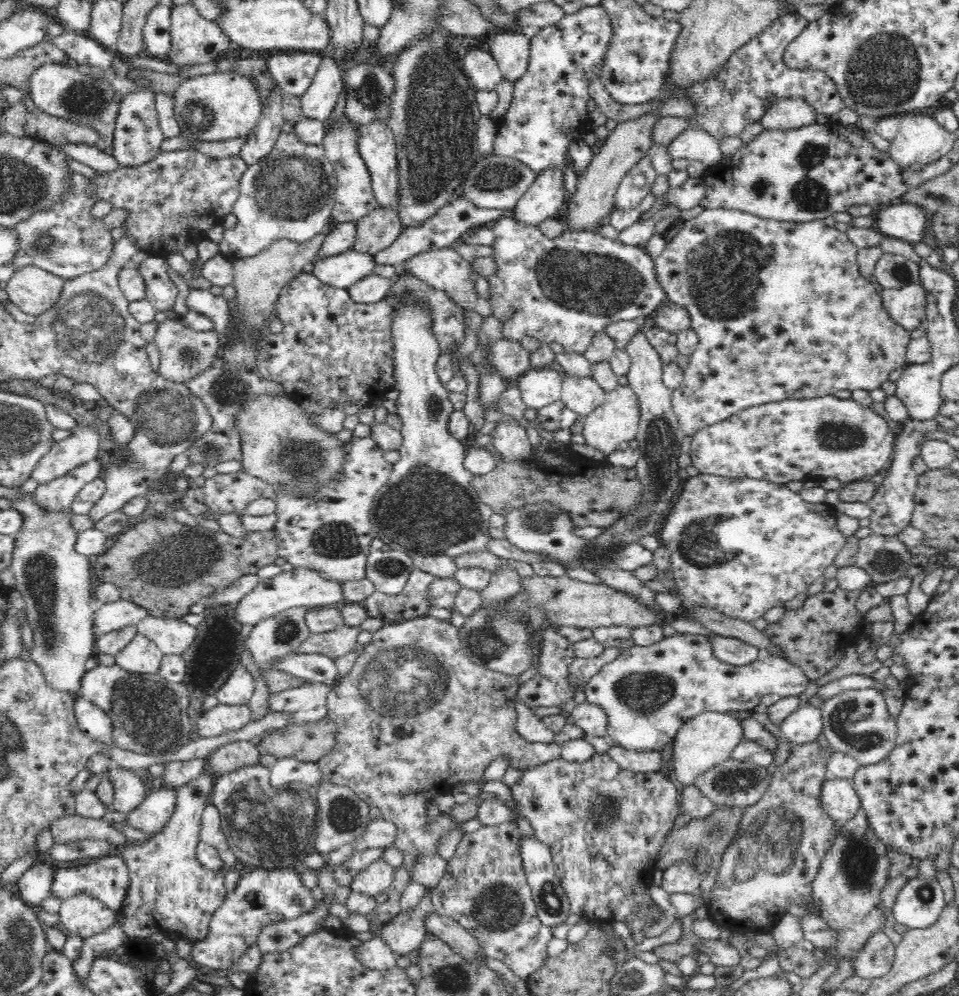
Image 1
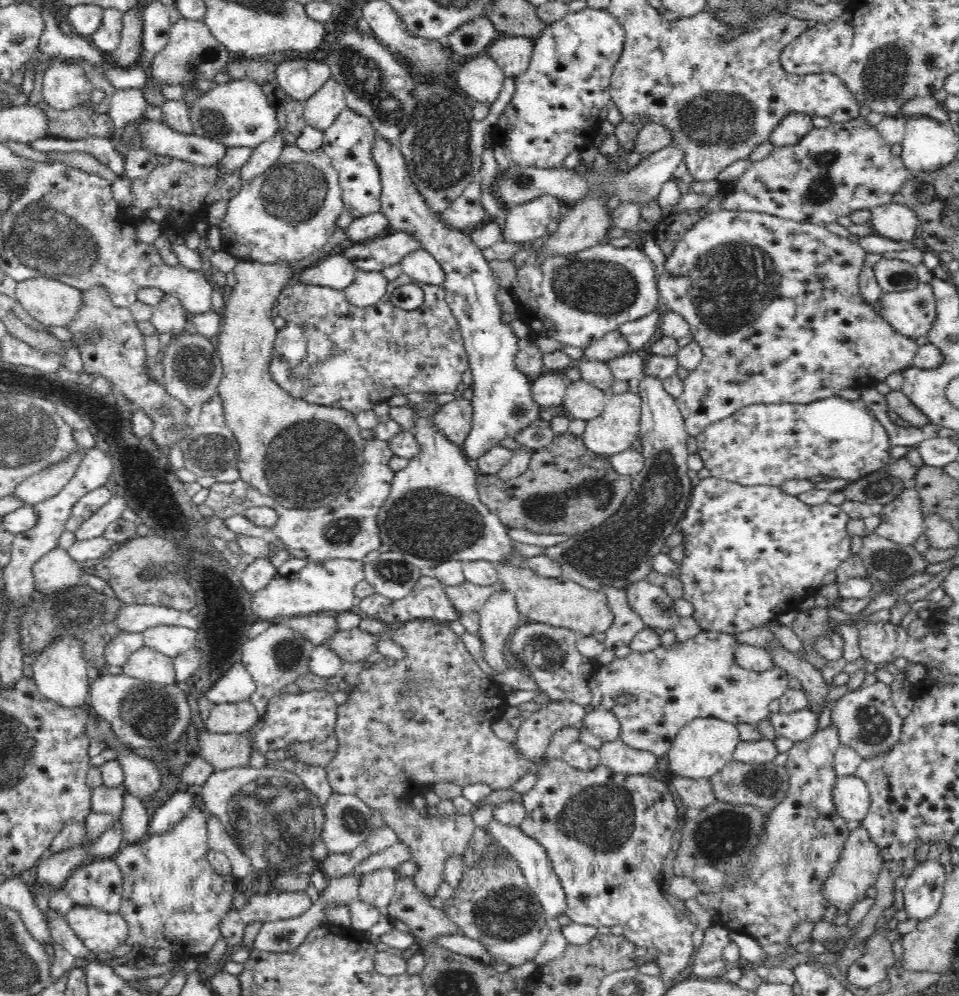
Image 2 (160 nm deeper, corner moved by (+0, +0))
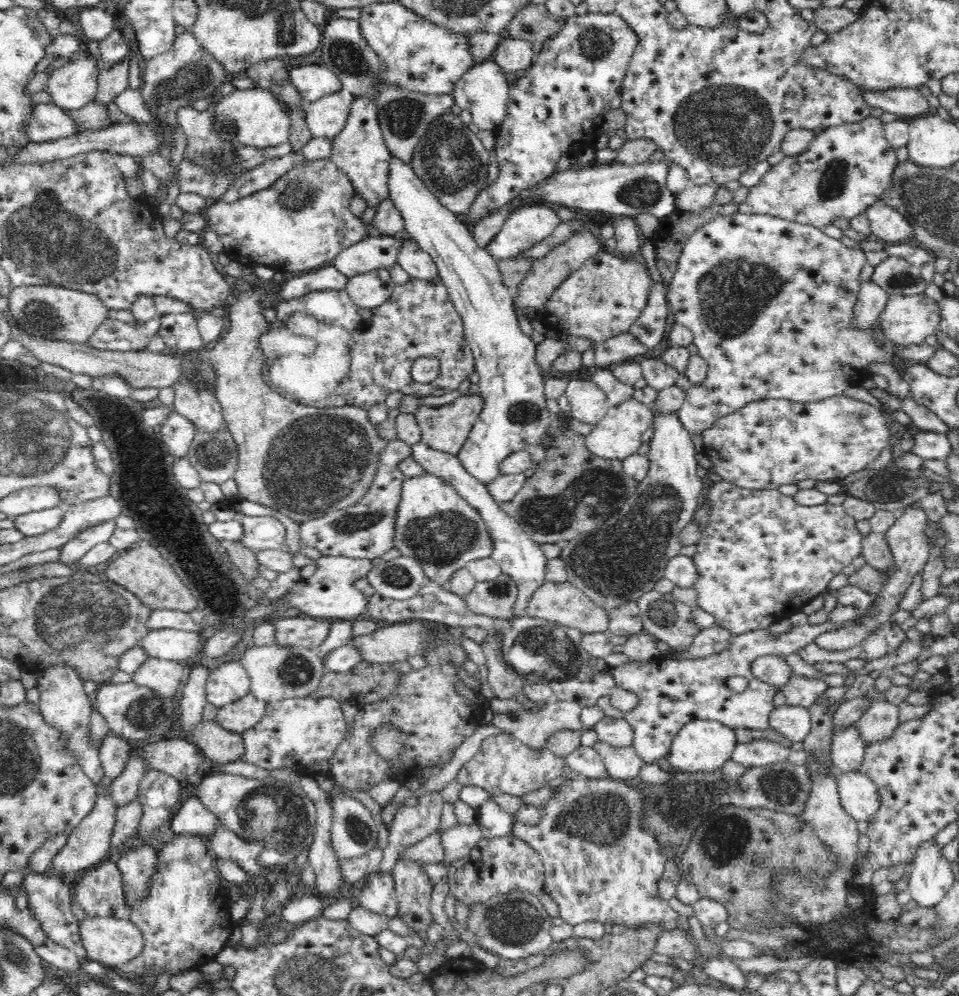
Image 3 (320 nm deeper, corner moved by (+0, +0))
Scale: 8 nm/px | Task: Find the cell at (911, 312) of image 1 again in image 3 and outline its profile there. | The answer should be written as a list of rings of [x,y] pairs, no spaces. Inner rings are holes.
[[[924,292],[914,295],[889,295],[886,308],[879,316],[877,329],[889,340],[898,350],[912,346],[912,344],[922,344],[931,334],[935,334],[941,321],[940,305]]]

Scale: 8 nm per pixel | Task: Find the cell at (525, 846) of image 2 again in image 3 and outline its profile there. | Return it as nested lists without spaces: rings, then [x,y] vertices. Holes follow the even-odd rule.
[[[491,797],[477,811],[476,823],[487,839],[513,834],[513,821],[513,816],[506,813]]]

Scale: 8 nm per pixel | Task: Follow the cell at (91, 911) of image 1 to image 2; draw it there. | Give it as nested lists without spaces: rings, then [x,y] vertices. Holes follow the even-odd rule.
[[[74,905],[65,918],[78,939],[94,955],[112,955],[127,940],[128,923],[120,913],[104,912],[92,906]]]

